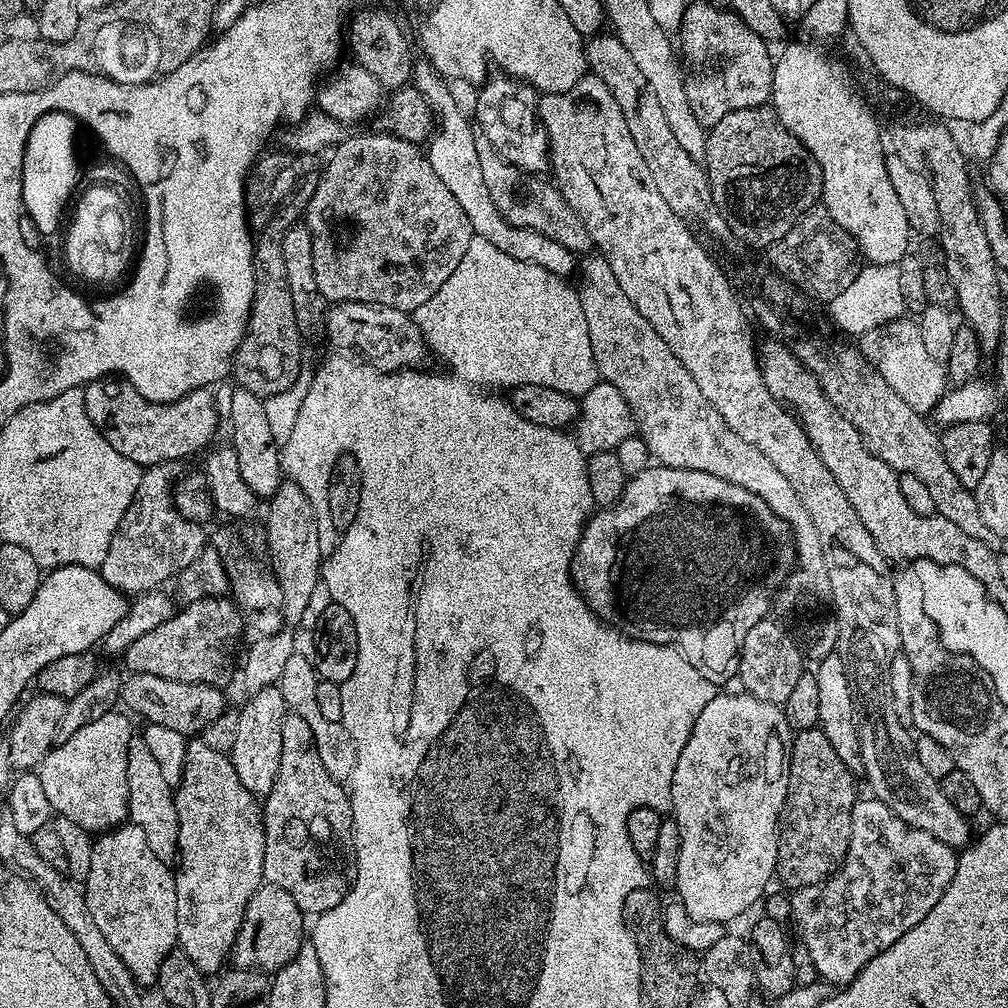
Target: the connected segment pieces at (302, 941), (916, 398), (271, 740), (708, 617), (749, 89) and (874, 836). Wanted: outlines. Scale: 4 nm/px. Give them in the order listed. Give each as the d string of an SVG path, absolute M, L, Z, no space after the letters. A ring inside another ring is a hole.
M267 882L260 885L260 889L250 898L246 906L246 914L242 918L242 926L236 935L236 945L232 948L231 963L237 969L255 969L258 972L275 974L282 966L286 966L306 944L305 913L301 912L298 902L282 890L282 886L274 886Z
M912 318L892 320L889 324L883 324L880 328L872 328L859 337L858 348L865 360L876 371L910 402L914 411L921 414L935 413L938 402L946 394L950 381L946 375L945 365L934 362L930 358L925 344L922 342L922 330L919 323Z
M279 687L263 688L253 693L239 709L238 738L231 750L232 765L250 794L263 798L270 794L278 778L278 766L282 762L282 722L288 712Z
M649 466L625 483L624 492L615 504L601 507L588 517L584 533L577 540L571 559L572 585L584 600L587 611L604 621L607 627L615 628L617 633L629 636L632 640L672 645L683 654L686 662L690 662L690 666L694 666L694 670L698 670L702 678L706 678L711 684L723 686L727 680L737 679L742 642L746 642L746 634L750 634L750 630L769 615L768 607L774 604L774 593L787 580L796 563L796 545L792 542L792 531L788 529L788 524L778 518L778 514L774 514L774 510L770 510L770 506L766 506L762 498L758 498L758 494L750 494L750 490L742 490L742 486L734 486L702 470Z
M693 2L684 11L684 20L678 33L678 39L684 43L684 52L688 56L700 56L704 48L732 48L728 61L717 72L701 80L689 79L686 84L690 110L694 110L694 118L698 118L705 130L713 128L719 120L726 118L726 114L734 114L734 110L758 108L772 99L774 56L768 53L769 41L754 34L754 30L750 30L750 26L746 26L746 22L742 22L735 12L724 8L716 4Z
M857 799L852 811L850 846L840 868L824 883L797 888L790 896L791 923L800 931L799 943L806 946L817 977L829 986L850 983L867 966L870 958L882 954L882 950L894 946L906 930L918 926L918 922L938 906L938 898L946 894L946 886L950 886L950 878L954 878L956 869L957 849L946 846L946 842L938 842L938 838L926 834L926 830L902 822L902 818L898 818L898 814L881 800L867 799Z

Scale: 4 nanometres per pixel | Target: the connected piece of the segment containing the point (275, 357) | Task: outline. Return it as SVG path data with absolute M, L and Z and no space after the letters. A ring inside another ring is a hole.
M305 175L298 187L279 208L271 213L270 222L263 225L264 233L254 240L252 269L256 279L256 289L252 299L252 317L248 319L248 331L244 341L232 357L231 375L236 375L235 383L261 398L282 394L298 378L302 357L300 340L302 333L295 321L294 299L287 285L286 265L283 258L283 236L293 225L299 225L307 213L310 198L314 198L317 177Z

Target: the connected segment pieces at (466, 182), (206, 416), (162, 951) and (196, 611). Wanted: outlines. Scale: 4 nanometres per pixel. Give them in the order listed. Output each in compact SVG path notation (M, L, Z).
M420 62L414 68L414 86L438 117L432 138L426 144L426 155L430 166L434 166L434 174L438 174L438 179L450 189L450 194L454 194L458 206L462 206L466 218L470 218L473 233L486 238L486 242L498 246L502 254L510 254L510 258L518 258L518 262L530 262L534 266L542 266L542 270L550 270L550 274L561 278L568 278L571 272L575 273L578 260L573 252L566 250L566 246L558 242L550 242L546 234L516 228L510 222L506 222L502 214L498 214L494 202L490 202L490 194L486 194L486 182L482 179L482 169L478 162L477 133L470 120L470 125L468 125L463 110L456 105L456 100L452 97L451 90L448 89L449 81L440 73L435 72L431 64Z
M101 378L92 380L84 388L84 397L86 398L86 414L90 414L90 422L130 462L147 466L149 464L162 464L165 460L174 460L184 462L187 456L192 456L195 452L200 452L216 436L216 423L220 420L220 412L216 409L216 400L212 397L213 389L211 387L199 388L182 398L172 400L168 404L159 404L153 400L142 398L138 390L130 381L123 378Z
M125 822L93 839L90 874L82 887L94 926L114 946L114 954L126 962L137 985L155 985L166 958L177 947L178 894L173 869L146 846L146 834L136 824Z
M204 596L200 600L193 600L183 605L185 608L181 610L173 611L170 619L166 622L162 622L162 626L154 626L154 630L150 630L150 634L142 634L142 638L138 638L138 642L134 642L134 646L130 646L126 653L126 659L128 659L129 673L141 672L142 674L158 674L158 678L170 678L174 682L194 682L195 684L205 684L206 686L214 686L218 689L225 687L224 683L232 676L232 671L237 671L238 668L238 656L236 660L236 651L240 648L240 635L246 632L246 625L244 623L244 616L236 607L235 603L231 599L224 596Z

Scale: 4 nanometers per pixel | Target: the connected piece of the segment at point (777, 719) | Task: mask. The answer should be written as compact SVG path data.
M718 694L706 707L702 714L694 722L694 730L690 730L690 738L686 746L682 746L682 754L678 754L678 766L674 766L674 782L672 783L671 819L678 826L678 838L680 849L678 850L678 876L676 878L675 895L678 894L678 902L698 922L714 922L725 926L731 925L731 920L736 920L747 908L752 908L761 903L762 897L769 891L768 883L776 876L776 859L778 858L778 842L780 841L780 814L784 810L786 802L786 790L788 789L788 758L786 755L786 736L780 733L780 727L785 727L786 721L781 705L762 702L758 698L747 694L740 696L724 696Z

